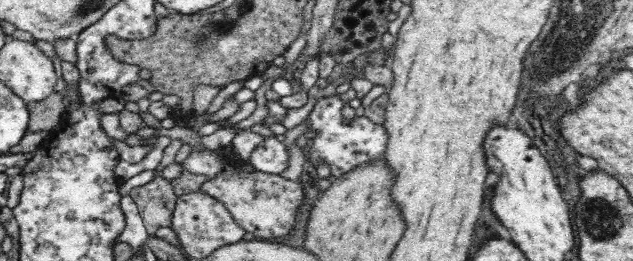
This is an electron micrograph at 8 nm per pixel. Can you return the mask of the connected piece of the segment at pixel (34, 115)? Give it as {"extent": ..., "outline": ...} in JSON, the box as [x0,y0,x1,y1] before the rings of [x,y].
{"extent":[27,92,66,131],"outline":[[[54,92],[41,101],[27,103],[28,131],[49,131],[57,127],[66,111],[63,96],[64,93]]]}

